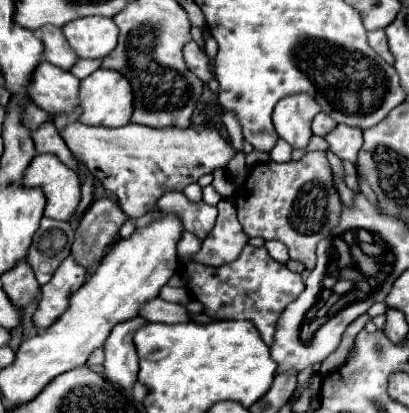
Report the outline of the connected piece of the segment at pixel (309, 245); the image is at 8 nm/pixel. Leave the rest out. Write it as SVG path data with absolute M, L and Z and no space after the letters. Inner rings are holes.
M306 152L300 160L296 162L262 162L250 168L248 178L244 184L238 188L236 198L234 198L236 210L238 210L238 220L244 226L244 232L254 238L264 238L264 240L280 240L282 244L288 246L290 258L302 262L308 270L316 266L316 244L330 234L330 230L336 226L338 216L340 216L340 198L332 186L332 170L326 160L324 152Z

